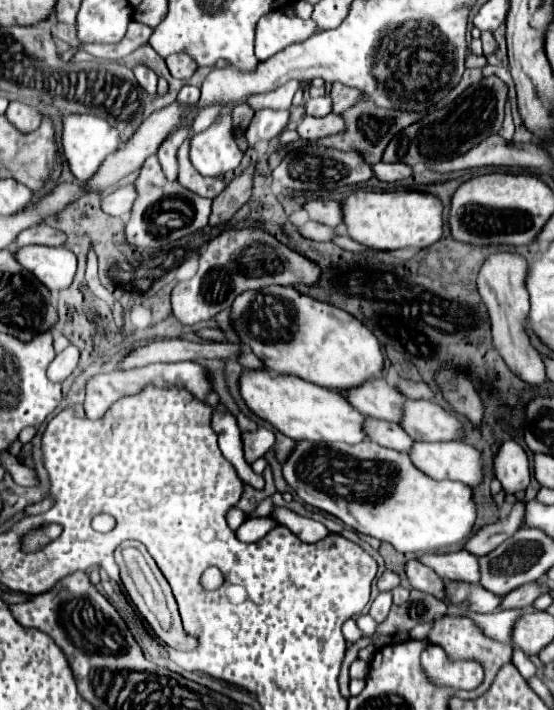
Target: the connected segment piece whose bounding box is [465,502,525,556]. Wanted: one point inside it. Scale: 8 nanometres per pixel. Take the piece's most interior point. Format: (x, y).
(489, 537)

